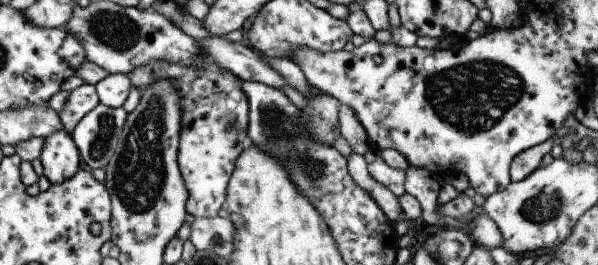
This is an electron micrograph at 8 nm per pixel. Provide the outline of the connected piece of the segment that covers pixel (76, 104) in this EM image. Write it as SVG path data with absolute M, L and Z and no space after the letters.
M84 83L74 89L64 102L64 108L58 112L64 130L68 133L74 131L75 126L99 103L99 96L95 85Z

